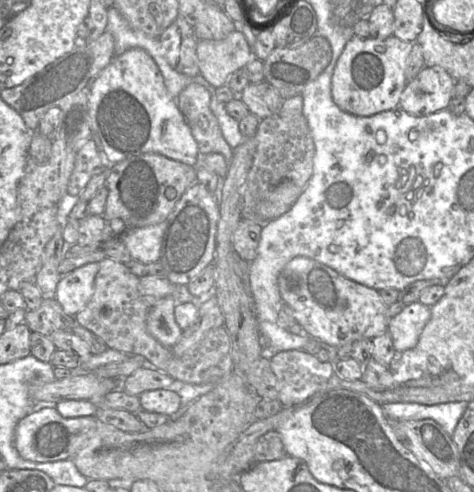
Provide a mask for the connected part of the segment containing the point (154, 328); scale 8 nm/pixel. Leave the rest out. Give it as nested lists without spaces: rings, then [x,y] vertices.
[[[167,296],[150,308],[147,317],[148,332],[168,348],[177,344],[184,331],[175,320],[175,305],[175,297]]]

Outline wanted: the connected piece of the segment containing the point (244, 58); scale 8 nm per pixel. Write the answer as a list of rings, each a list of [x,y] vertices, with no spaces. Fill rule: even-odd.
[[[237,30],[222,40],[198,40],[196,52],[200,74],[215,88],[225,85],[232,73],[255,57]]]

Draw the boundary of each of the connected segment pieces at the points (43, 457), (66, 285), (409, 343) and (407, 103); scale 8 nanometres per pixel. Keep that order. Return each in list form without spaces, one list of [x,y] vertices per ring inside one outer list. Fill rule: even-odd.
[[[47,404],[19,421],[15,428],[14,446],[22,458],[34,462],[73,459],[96,430],[98,423],[96,416],[64,418],[55,405]]]
[[[92,262],[61,277],[55,298],[66,314],[75,316],[86,307],[94,293],[98,271],[99,263]]]
[[[419,301],[406,305],[396,316],[389,318],[388,332],[398,354],[414,348],[431,318],[431,307]]]
[[[425,66],[407,82],[399,100],[399,107],[414,116],[427,116],[448,110],[453,98],[454,81],[442,67]]]

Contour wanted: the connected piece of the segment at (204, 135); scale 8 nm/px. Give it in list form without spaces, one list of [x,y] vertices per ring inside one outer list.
[[[192,83],[176,98],[177,106],[196,140],[200,156],[216,152],[230,162],[233,150],[224,139],[218,120],[210,109],[211,95],[201,84]]]

